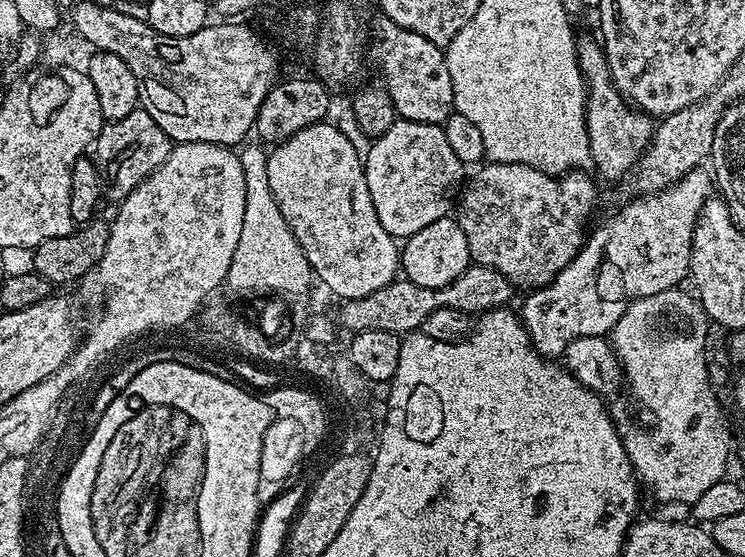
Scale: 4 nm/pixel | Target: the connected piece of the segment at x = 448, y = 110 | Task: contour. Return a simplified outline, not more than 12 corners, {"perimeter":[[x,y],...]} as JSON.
{"perimeter":[[376,14],[372,60],[402,120],[443,126],[454,82],[439,44]]}

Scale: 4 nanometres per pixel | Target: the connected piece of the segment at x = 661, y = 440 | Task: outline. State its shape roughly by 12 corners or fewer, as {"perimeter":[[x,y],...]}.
{"perimeter":[[638,298],[610,343],[612,423],[656,500],[691,506],[728,468],[728,428],[696,336]]}

